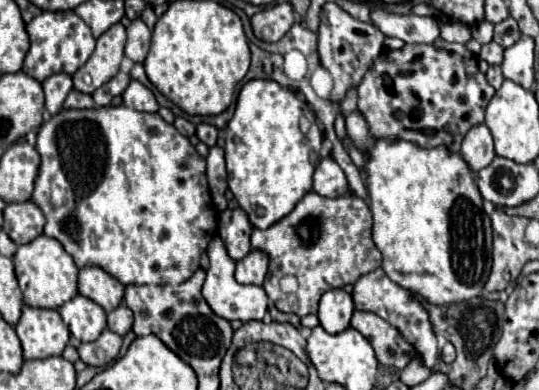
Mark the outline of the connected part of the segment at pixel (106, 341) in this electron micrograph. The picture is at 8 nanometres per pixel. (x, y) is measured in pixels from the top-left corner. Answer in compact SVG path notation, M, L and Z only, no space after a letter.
M103 330L97 340L81 344L77 350L87 366L107 366L121 350L121 336L111 330Z

